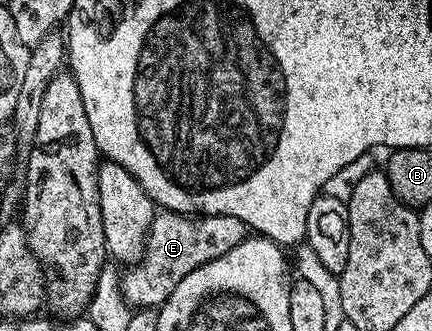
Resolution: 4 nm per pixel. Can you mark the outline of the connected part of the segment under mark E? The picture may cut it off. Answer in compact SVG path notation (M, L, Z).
M158 210L146 244L144 277L124 288L123 295L137 309L149 309L167 302L175 285L195 269L223 257L247 238L247 228L239 217L230 215L180 215L177 211Z

